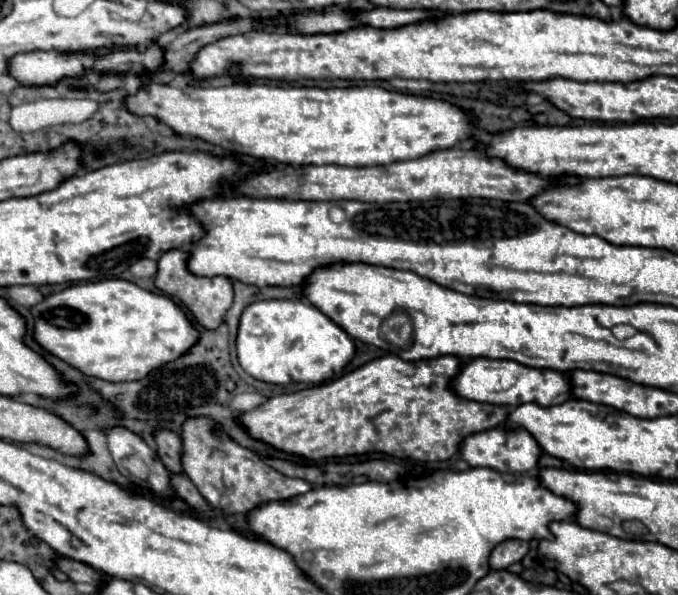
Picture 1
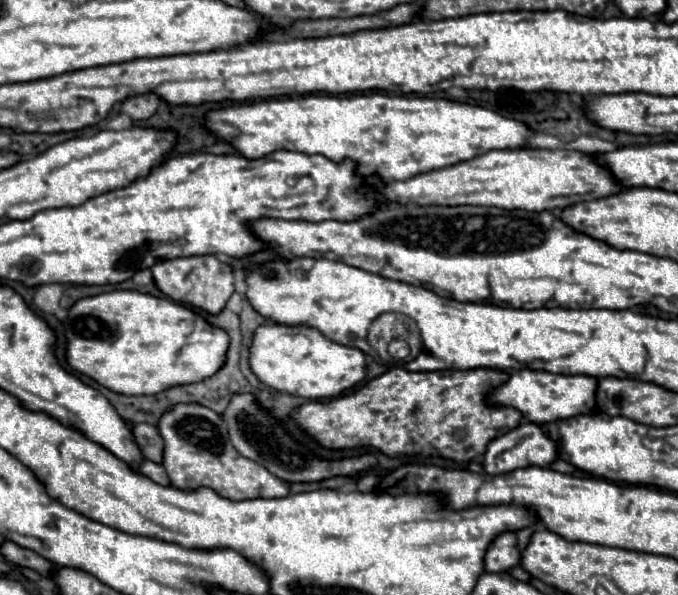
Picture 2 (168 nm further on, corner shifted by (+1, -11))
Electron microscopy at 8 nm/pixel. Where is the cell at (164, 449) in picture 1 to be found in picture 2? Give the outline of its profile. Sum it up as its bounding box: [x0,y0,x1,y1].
[133,424,163,464]

